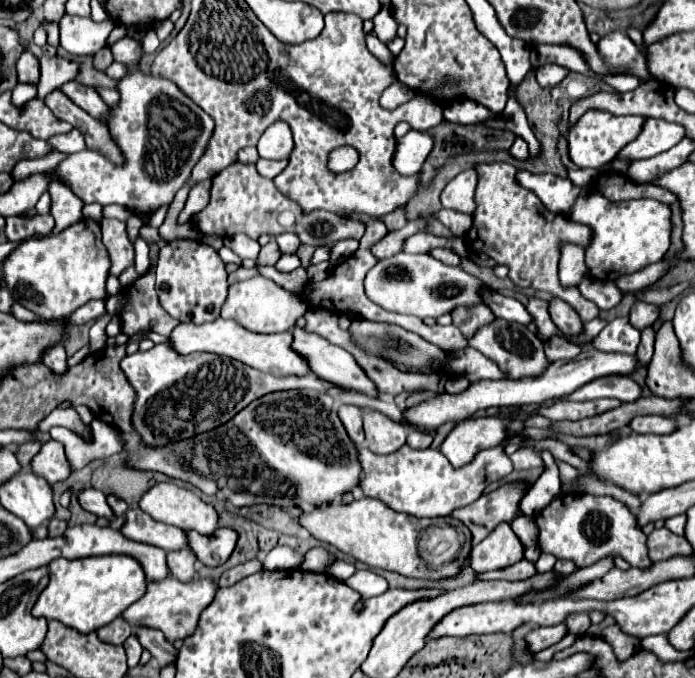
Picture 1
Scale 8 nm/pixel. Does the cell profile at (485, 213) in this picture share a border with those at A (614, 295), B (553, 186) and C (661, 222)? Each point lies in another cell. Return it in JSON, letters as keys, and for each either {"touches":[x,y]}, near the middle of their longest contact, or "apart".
{"A":{"touches":[587,299]},"B":{"touches":[537,196]},"C":{"touches":[581,224]}}

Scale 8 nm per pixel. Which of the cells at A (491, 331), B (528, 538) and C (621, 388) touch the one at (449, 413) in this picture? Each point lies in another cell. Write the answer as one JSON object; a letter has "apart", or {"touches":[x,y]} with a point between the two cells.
{"A":{"touches":[529,375]},"B":"apart","C":{"touches":[596,379]}}

